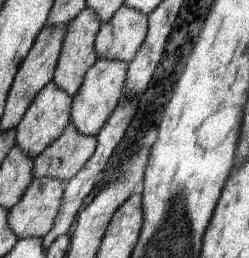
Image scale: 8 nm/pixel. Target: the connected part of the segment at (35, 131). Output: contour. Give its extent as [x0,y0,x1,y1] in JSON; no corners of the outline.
[16,81,72,159]

